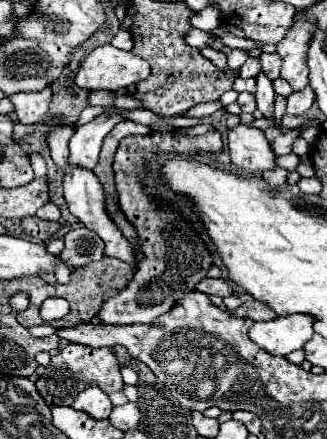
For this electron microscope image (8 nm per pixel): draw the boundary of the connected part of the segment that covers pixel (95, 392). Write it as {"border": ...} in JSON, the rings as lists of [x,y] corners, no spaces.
{"border":[[[96,385],[96,387],[88,387],[82,393],[78,393],[74,405],[74,409],[88,413],[94,419],[108,419],[110,411],[112,411],[112,403],[108,401],[108,395]]]}

